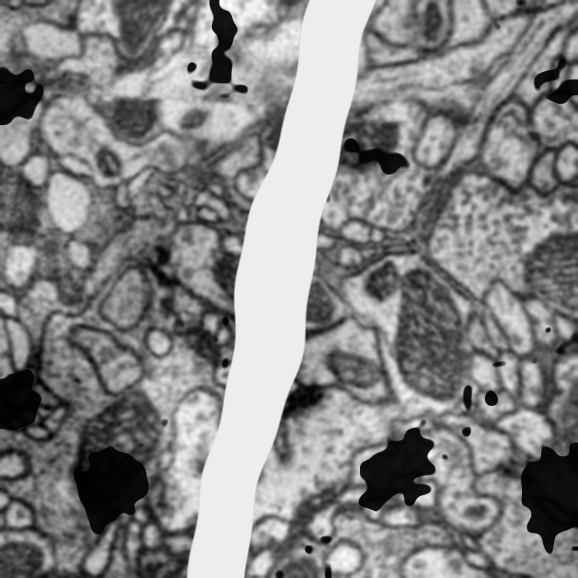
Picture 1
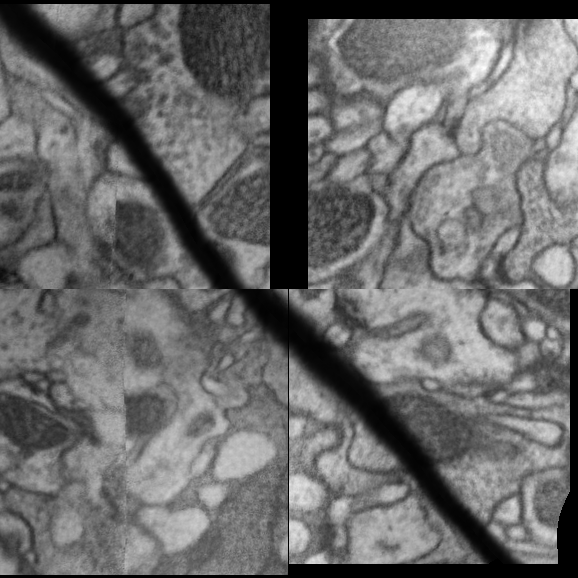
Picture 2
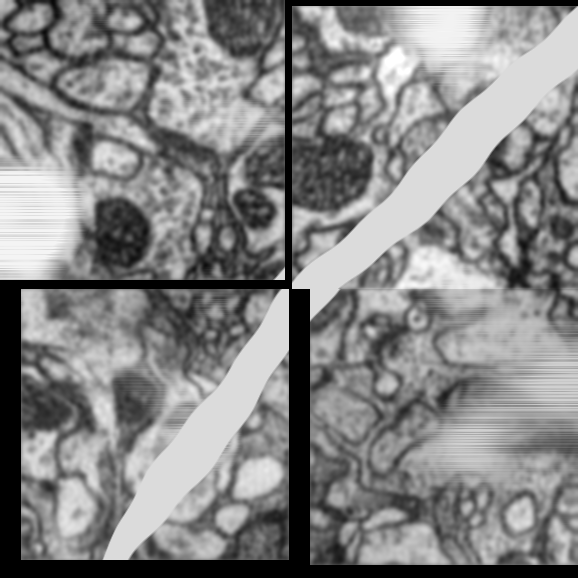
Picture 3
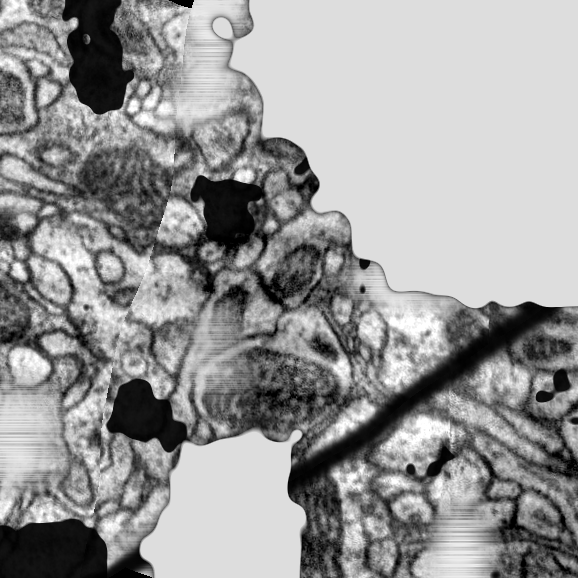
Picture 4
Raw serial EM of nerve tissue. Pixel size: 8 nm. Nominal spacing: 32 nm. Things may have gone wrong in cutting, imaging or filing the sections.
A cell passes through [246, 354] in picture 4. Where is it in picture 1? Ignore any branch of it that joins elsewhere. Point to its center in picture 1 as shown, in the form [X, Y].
[420, 320]

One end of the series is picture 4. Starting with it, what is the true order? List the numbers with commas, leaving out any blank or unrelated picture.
4, 2, 1, 3

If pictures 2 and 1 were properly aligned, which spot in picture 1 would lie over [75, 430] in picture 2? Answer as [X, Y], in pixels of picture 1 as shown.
[133, 53]

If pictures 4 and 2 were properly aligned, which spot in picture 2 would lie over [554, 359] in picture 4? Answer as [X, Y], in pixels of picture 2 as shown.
[10, 169]

